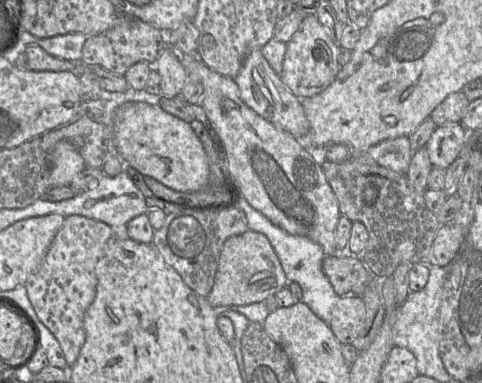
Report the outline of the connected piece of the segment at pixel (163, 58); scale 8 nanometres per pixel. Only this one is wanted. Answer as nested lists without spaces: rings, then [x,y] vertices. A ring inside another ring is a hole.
[[[166,46],[154,64],[161,77],[161,95],[174,98],[181,92],[188,80],[187,73],[180,60],[180,54],[171,46]]]

